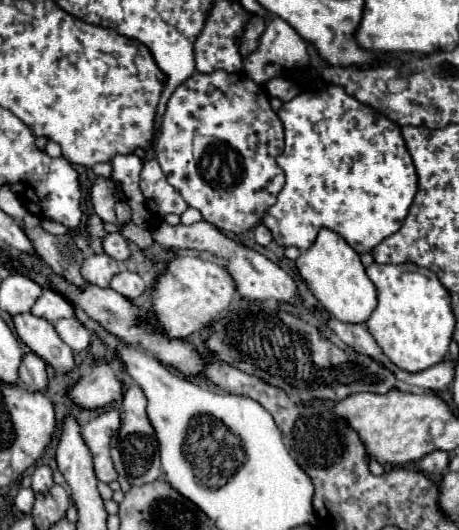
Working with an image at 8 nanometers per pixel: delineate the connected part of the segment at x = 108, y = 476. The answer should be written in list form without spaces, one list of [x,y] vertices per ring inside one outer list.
[[[105,410],[95,420],[87,422],[81,428],[81,436],[93,454],[95,476],[105,484],[111,484],[113,480],[117,480],[117,472],[109,456],[109,442],[117,430],[119,430],[117,410]]]

